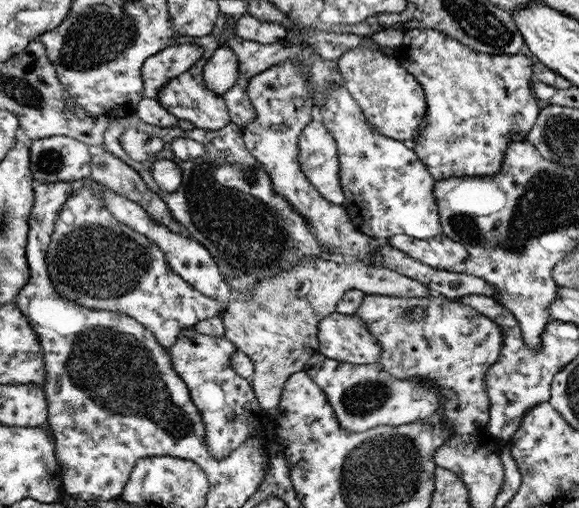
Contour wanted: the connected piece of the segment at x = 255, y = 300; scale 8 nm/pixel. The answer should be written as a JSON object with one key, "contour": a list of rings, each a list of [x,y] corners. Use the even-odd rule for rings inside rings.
{"contour":[[[303,258],[295,267],[288,271],[279,272],[278,275],[260,279],[251,290],[251,295],[234,292],[228,299],[228,306],[221,313],[224,324],[223,337],[236,345],[238,351],[247,354],[254,365],[253,375],[250,378],[254,386],[255,395],[264,412],[268,415],[276,415],[280,394],[284,390],[286,380],[303,370],[306,363],[311,362],[319,352],[319,323],[327,319],[336,311],[343,296],[351,290],[360,290],[366,294],[379,294],[397,297],[425,297],[431,295],[430,289],[421,282],[412,280],[399,272],[382,266],[372,266],[363,261],[340,261],[338,259]]]}

